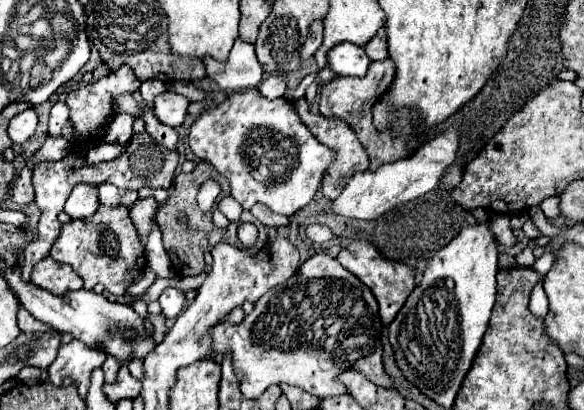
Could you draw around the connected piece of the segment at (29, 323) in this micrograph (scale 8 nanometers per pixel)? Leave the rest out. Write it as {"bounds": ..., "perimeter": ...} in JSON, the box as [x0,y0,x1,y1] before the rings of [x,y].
{"bounds":[20,308,50,332],"perimeter":[[[20,308],[20,328],[22,332],[34,332],[34,330],[50,330],[48,324],[38,322],[30,312],[26,312],[24,308]]]}

